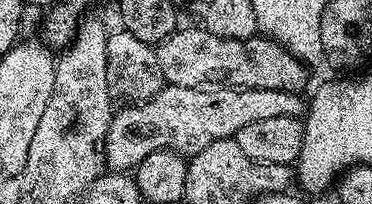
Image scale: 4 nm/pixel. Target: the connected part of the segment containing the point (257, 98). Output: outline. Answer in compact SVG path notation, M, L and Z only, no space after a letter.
M166 84L145 102L122 106L112 114L104 141L104 160L115 171L129 171L154 151L169 149L194 155L217 139L234 137L241 127L260 119L302 118L305 101L299 93L268 89L232 89L230 87L177 87Z

